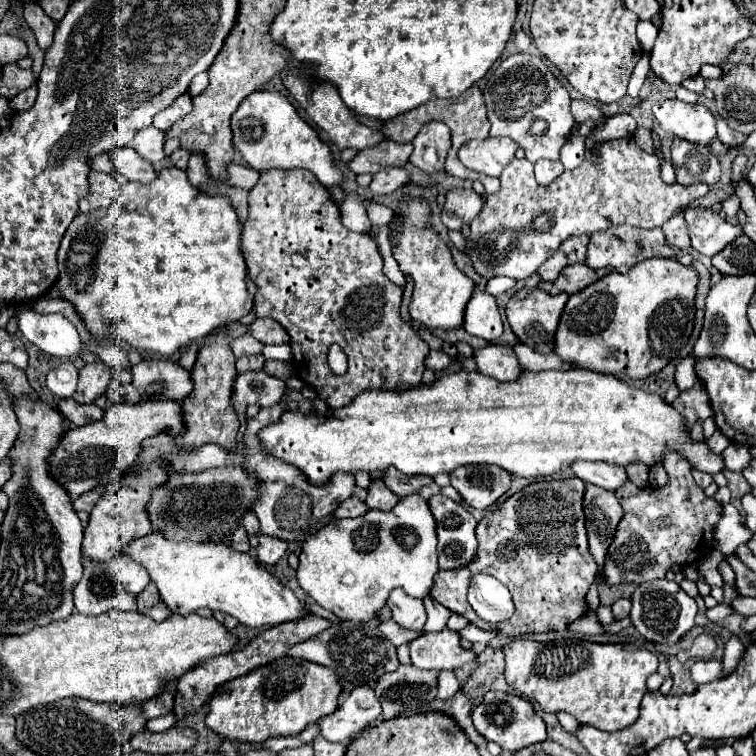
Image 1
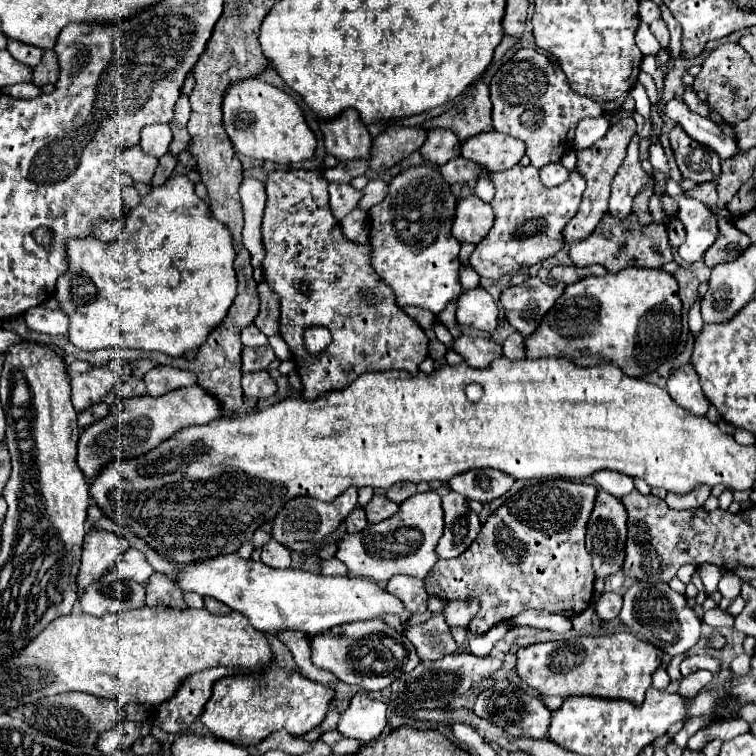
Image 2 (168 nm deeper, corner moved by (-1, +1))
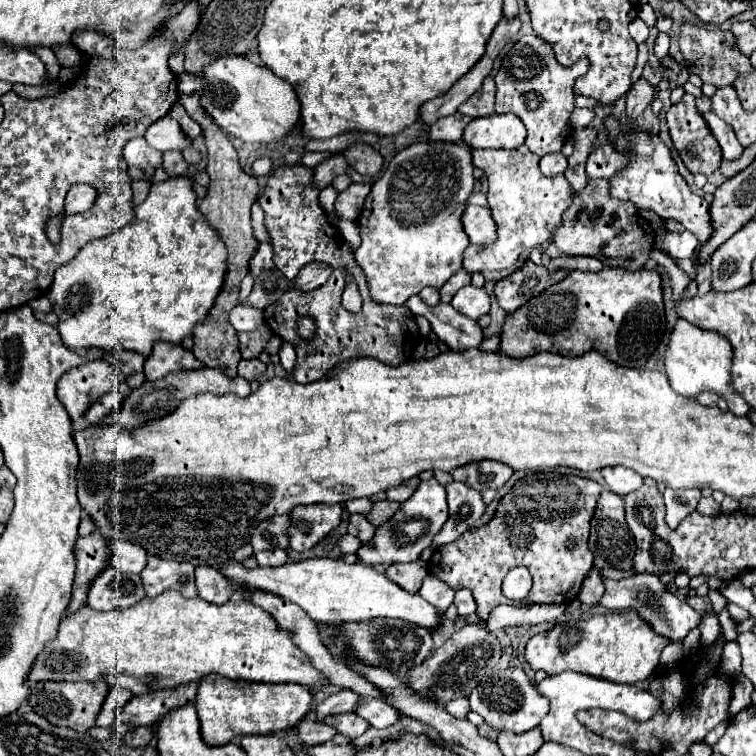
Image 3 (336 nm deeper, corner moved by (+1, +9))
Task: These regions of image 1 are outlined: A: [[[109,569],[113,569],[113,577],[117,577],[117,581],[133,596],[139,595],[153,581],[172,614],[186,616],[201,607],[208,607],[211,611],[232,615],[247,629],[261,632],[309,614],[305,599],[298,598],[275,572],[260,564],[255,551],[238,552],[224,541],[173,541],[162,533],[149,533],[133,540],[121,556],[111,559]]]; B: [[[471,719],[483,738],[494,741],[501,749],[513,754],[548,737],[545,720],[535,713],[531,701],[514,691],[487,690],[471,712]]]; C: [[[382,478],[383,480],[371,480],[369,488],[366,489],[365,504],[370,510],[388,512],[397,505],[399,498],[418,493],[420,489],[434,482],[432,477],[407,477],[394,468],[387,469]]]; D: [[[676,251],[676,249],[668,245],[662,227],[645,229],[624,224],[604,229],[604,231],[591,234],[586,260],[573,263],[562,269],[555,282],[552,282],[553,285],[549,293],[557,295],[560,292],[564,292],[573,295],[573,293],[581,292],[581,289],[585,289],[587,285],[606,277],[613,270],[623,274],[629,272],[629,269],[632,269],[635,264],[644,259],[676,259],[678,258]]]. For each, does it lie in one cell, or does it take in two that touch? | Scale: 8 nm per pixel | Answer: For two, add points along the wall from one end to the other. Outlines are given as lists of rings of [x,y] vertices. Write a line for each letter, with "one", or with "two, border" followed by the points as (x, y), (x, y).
A: two, border (124, 552), (129, 554), (146, 570), (150, 580)
B: one
C: two, border (382, 480), (389, 489), (398, 498)
D: two, border (583, 262), (591, 268), (596, 269), (602, 266), (609, 266), (613, 269)

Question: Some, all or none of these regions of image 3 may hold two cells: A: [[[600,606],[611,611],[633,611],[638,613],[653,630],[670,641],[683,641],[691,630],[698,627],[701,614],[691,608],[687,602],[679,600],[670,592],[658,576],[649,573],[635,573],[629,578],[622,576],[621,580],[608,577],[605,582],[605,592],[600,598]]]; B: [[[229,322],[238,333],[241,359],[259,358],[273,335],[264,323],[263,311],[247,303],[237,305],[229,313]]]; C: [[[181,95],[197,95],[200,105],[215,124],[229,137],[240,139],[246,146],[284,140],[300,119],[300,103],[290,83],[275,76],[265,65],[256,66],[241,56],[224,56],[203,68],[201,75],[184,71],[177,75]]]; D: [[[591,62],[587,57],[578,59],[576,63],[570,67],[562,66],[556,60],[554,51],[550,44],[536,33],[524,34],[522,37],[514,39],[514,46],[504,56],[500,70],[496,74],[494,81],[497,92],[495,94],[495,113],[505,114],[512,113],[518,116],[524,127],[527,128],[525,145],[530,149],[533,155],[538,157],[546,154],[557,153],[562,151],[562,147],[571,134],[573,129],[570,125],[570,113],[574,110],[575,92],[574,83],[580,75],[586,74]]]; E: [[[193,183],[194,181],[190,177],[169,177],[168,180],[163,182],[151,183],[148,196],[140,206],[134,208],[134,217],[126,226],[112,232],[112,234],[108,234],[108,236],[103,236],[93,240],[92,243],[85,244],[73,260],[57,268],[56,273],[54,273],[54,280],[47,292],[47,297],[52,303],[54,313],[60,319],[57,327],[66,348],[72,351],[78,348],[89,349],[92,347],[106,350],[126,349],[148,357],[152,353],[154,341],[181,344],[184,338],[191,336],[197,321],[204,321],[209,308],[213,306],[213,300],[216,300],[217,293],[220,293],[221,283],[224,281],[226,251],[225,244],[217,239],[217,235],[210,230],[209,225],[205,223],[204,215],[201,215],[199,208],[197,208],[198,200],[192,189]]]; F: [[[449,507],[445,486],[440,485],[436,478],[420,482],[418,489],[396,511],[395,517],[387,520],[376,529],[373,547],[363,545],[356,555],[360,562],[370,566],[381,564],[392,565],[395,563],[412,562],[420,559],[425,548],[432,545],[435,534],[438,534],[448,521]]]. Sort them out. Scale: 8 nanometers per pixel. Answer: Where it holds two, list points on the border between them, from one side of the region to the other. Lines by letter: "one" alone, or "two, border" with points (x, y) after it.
A: one
B: two, border (263, 323), (256, 329), (238, 333)
C: one
D: one
E: one
F: one

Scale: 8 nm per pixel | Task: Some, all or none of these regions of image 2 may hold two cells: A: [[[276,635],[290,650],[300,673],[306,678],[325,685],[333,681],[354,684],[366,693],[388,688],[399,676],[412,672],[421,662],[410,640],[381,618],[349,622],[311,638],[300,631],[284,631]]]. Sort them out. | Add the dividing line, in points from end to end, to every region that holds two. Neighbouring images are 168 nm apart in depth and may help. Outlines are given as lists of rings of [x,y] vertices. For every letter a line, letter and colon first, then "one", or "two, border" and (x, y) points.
A: two, border (310, 638), (309, 660), (315, 666), (329, 671), (337, 680)

